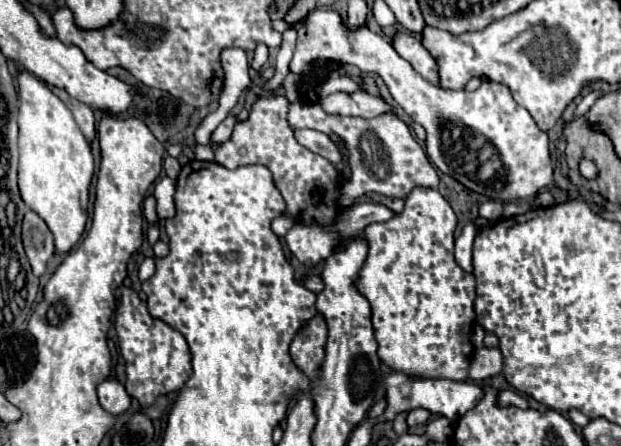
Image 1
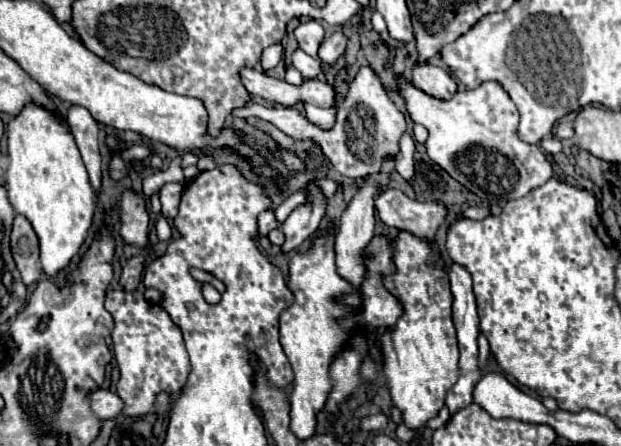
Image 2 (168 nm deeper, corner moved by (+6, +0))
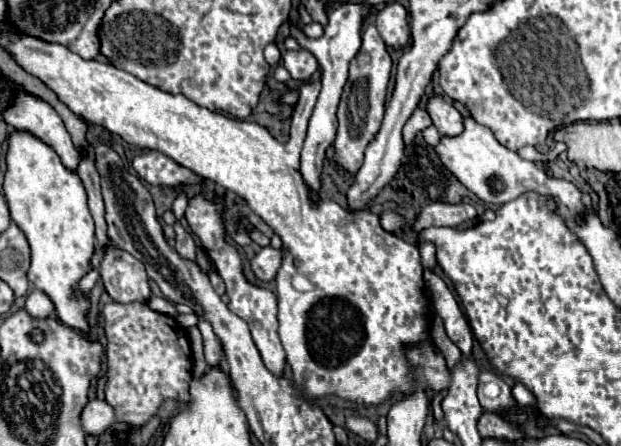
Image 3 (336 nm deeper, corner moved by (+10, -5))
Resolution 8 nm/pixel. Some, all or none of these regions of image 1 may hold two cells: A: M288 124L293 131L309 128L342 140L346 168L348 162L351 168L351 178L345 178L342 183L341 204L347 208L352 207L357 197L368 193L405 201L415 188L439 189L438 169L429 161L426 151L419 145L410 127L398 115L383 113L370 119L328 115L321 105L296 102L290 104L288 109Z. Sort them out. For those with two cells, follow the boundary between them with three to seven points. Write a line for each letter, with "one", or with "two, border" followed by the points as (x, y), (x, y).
A: one

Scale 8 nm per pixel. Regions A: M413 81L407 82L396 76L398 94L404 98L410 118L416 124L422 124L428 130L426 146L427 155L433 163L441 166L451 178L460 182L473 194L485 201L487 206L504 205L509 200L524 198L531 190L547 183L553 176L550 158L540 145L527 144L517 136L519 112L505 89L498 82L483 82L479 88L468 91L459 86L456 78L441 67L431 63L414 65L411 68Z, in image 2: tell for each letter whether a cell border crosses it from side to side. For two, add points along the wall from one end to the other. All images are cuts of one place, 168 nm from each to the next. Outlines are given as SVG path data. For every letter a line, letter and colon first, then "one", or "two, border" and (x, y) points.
A: two, border (412, 82), (419, 89), (439, 99), (449, 99), (459, 86)

